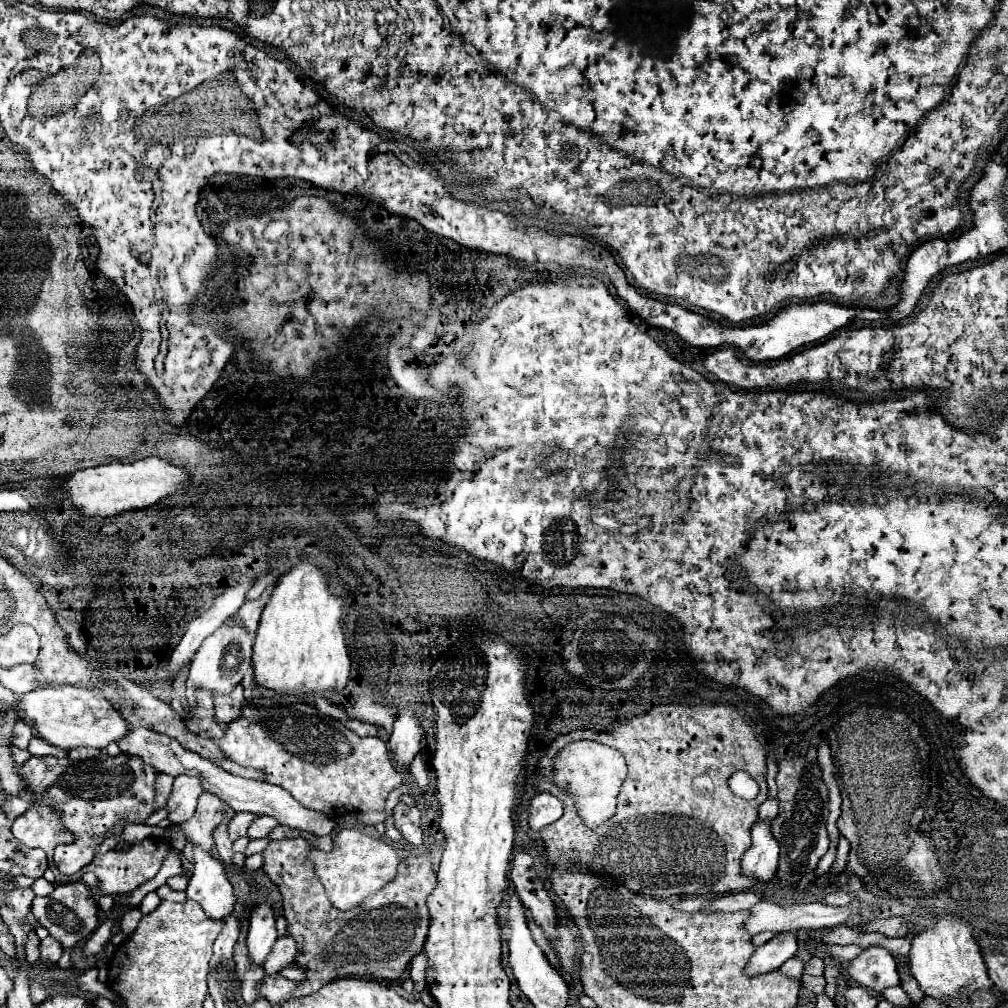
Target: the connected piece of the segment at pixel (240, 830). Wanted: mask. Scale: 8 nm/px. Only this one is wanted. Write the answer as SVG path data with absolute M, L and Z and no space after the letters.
M237 812L237 814L231 818L229 828L227 828L229 838L235 842L237 838L245 836L245 834L247 834L247 828L249 828L249 824L251 824L251 820L253 820L253 818L255 818L255 816L253 816L253 814L249 814L249 812Z

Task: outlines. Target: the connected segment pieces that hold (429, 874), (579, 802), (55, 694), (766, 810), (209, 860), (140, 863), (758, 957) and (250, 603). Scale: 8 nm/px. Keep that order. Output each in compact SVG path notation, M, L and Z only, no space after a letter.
M299 836L293 840L275 840L263 852L263 870L279 886L283 896L287 934L295 938L299 948L297 964L307 968L307 980L299 984L295 996L313 994L331 980L347 976L399 980L413 956L423 950L427 938L431 916L425 900L437 885L431 858L419 856L403 860L393 882L385 884L361 906L341 912L327 900L315 866L309 860L309 850L309 842Z
M589 740L573 742L557 754L553 766L555 766L555 776L553 776L555 784L567 790L574 798L578 813L591 828L597 828L598 821L601 821L602 825L607 818L615 814L615 794L619 794L627 774L625 758L619 750Z
M65 684L61 688L39 688L29 694L23 694L21 700L15 706L11 706L11 710L17 716L17 720L29 724L39 738L61 750L71 750L77 746L101 750L109 742L117 742L127 732L127 722L123 720L123 716L119 716L117 710L109 704L109 700L103 698L101 692L95 688Z
M767 798L767 800L759 806L759 819L772 821L777 816L777 808L779 808L779 802L777 802L775 798Z
M193 844L193 876L185 892L215 920L227 918L235 906L233 886L227 880L223 864L199 844Z
M153 836L153 840L147 838L141 844L137 844L137 848L131 848L131 850L125 850L125 852L111 850L107 854L97 854L95 860L91 864L87 864L83 870L89 870L89 872L93 872L99 878L101 894L109 894L109 896L127 894L135 886L139 886L145 880L151 880L159 872L161 862L165 860L169 850L171 850L171 846L169 846L169 842L165 838Z
M793 932L775 934L773 940L769 940L767 944L763 944L755 950L755 954L751 956L751 960L745 968L745 974L755 976L755 974L777 970L781 964L785 964L789 958L793 958L795 952L797 952L797 938Z
M255 598L255 600L245 600L245 604L241 606L239 610L239 616L245 624L245 628L253 634L257 630L257 624L259 624L259 616L263 612L263 598Z

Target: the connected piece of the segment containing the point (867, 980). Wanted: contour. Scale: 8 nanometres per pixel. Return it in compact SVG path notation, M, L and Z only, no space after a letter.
M871 946L851 960L847 964L847 972L857 984L867 986L877 994L881 994L881 990L887 986L899 984L897 964L893 956L881 946Z

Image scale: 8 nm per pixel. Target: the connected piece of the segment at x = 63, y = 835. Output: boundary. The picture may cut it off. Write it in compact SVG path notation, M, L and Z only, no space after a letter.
M33 804L25 814L17 816L11 826L13 836L29 848L41 848L47 852L49 868L55 874L55 884L69 884L77 882L75 876L61 876L61 872L53 864L53 850L57 844L71 844L73 834L69 834L61 824L43 824L43 810Z

